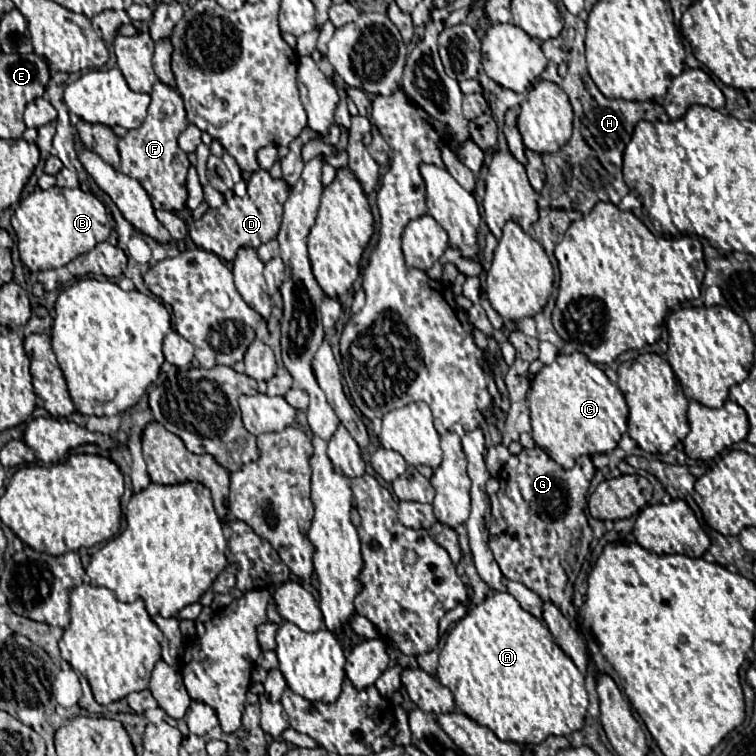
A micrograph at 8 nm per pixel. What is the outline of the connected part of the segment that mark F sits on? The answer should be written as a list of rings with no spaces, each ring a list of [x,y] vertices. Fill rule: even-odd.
[[[160,81],[154,85],[150,97],[152,103],[148,107],[146,121],[138,129],[128,131],[118,143],[118,151],[122,157],[120,171],[136,179],[146,189],[156,211],[164,209],[180,213],[186,209],[186,199],[188,199],[186,175],[190,167],[186,153],[178,147],[178,135],[188,127],[186,111],[180,93],[176,89],[170,89],[168,85],[162,85]]]

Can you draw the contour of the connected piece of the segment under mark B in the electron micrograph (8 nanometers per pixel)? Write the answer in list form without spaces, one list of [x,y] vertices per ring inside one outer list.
[[[78,188],[38,189],[20,201],[12,215],[12,227],[18,237],[22,263],[32,271],[58,269],[68,265],[82,253],[88,253],[96,243],[106,241],[112,231],[112,219],[106,207],[92,195]]]

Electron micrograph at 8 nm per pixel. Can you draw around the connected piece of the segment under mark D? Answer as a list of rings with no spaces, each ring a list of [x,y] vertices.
[[[264,169],[254,171],[247,183],[247,194],[238,197],[232,190],[225,192],[222,207],[208,209],[200,219],[190,225],[190,237],[200,249],[210,251],[226,261],[232,261],[238,247],[258,247],[276,237],[282,221],[282,205],[288,199],[288,193],[290,189],[282,179],[270,177],[270,173]]]

